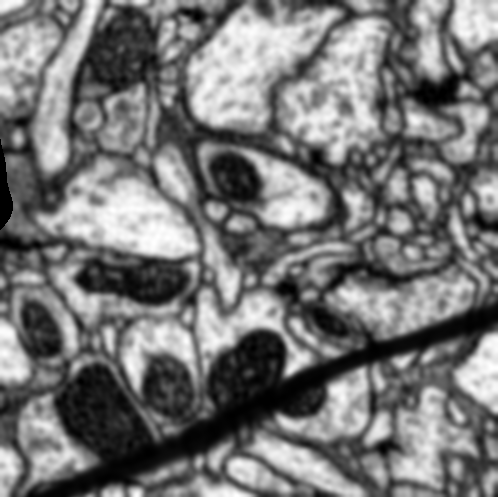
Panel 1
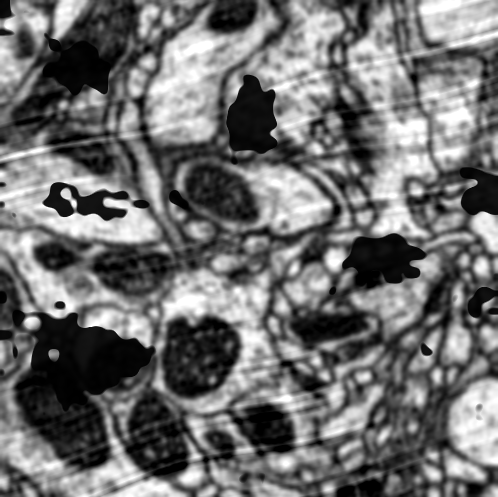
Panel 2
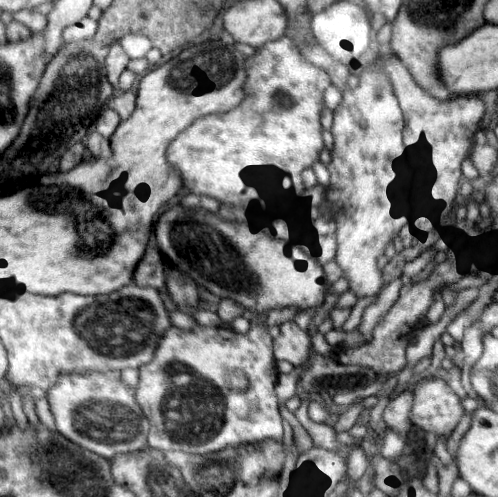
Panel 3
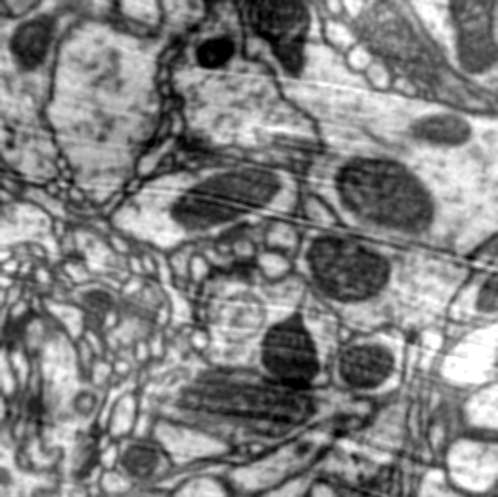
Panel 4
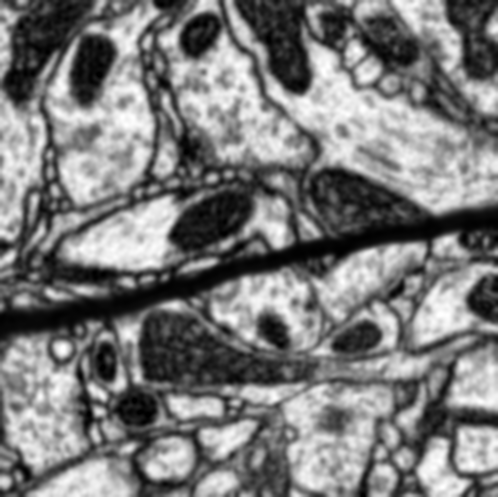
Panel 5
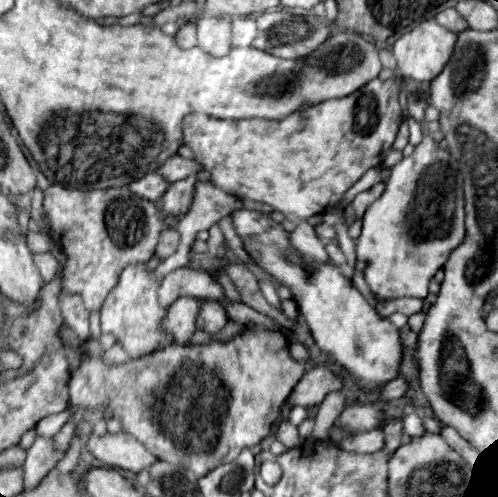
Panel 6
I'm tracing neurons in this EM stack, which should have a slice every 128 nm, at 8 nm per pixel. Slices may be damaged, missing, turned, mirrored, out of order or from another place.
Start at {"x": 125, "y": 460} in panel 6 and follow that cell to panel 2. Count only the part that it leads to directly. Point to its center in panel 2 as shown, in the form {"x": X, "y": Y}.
{"x": 354, "y": 419}

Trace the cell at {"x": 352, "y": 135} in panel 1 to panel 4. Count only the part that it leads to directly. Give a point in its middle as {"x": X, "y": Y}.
{"x": 233, "y": 105}

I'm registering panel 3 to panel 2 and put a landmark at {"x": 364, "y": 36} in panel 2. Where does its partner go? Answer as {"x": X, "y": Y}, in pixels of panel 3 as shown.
{"x": 361, "y": 91}

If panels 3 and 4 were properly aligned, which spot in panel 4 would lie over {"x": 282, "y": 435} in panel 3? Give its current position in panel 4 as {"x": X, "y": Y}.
{"x": 193, "y": 374}

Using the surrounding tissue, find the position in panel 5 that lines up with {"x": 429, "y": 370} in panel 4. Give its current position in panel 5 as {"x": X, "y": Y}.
{"x": 418, "y": 323}

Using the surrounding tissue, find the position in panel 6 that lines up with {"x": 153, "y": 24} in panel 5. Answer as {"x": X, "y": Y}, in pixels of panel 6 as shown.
{"x": 412, "y": 127}

